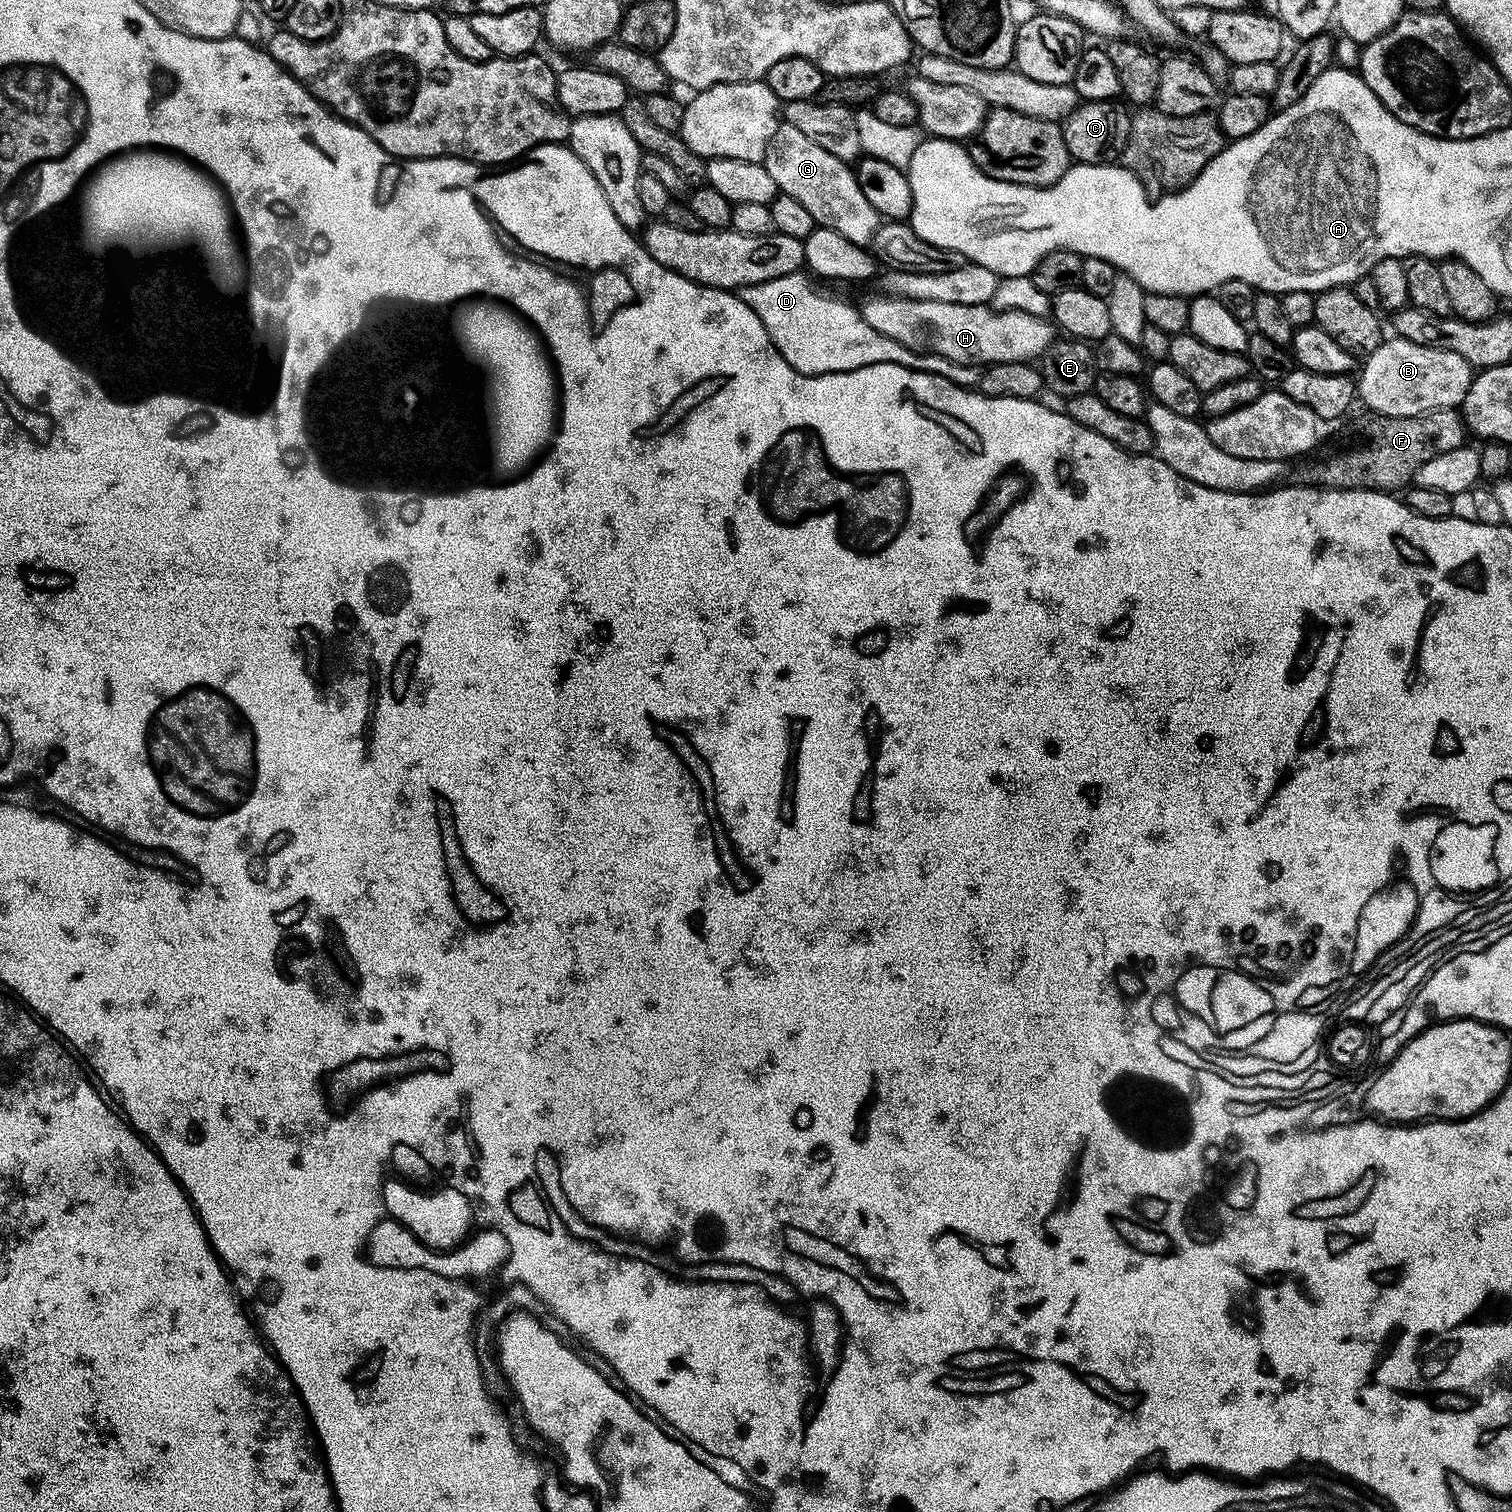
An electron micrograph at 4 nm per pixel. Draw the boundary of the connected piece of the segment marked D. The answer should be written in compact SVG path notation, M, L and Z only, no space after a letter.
M790 270L782 278L748 284L738 292L740 300L746 302L746 306L758 314L762 326L766 326L766 334L770 334L770 342L774 342L778 354L782 354L794 370L807 376L821 376L831 372L853 372L862 366L897 364L915 372L941 376L961 386L979 385L979 367L950 362L950 358L935 356L933 352L915 352L894 342L894 338L886 338L886 334L878 334L878 330L864 320L857 305L855 308L819 292L812 285L813 277L801 272Z

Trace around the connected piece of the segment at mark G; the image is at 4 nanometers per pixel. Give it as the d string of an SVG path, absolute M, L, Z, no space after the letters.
M785 122L776 129L774 138L770 138L762 162L766 166L766 170L770 170L770 178L774 178L777 189L783 195L795 198L815 218L819 227L838 230L838 234L842 234L842 238L846 238L855 244L871 245L874 234L880 229L882 217L876 213L874 206L870 206L866 194L862 194L862 190L856 181L856 173L847 163L840 161L829 151L824 150L818 142L806 138L806 135L802 134L797 127Z

